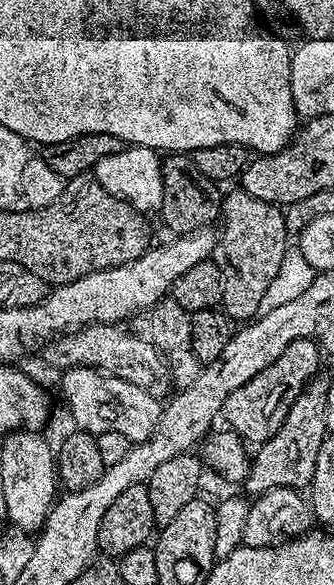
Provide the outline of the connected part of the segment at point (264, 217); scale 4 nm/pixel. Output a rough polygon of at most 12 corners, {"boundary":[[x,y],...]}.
{"boundary":[[235,188],[212,261],[231,320],[258,314],[286,260],[286,215]]}

